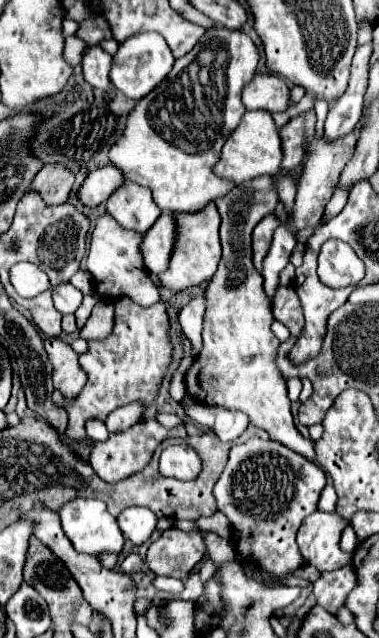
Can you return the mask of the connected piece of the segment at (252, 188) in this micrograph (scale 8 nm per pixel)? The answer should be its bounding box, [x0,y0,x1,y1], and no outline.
[185,176,315,462]

